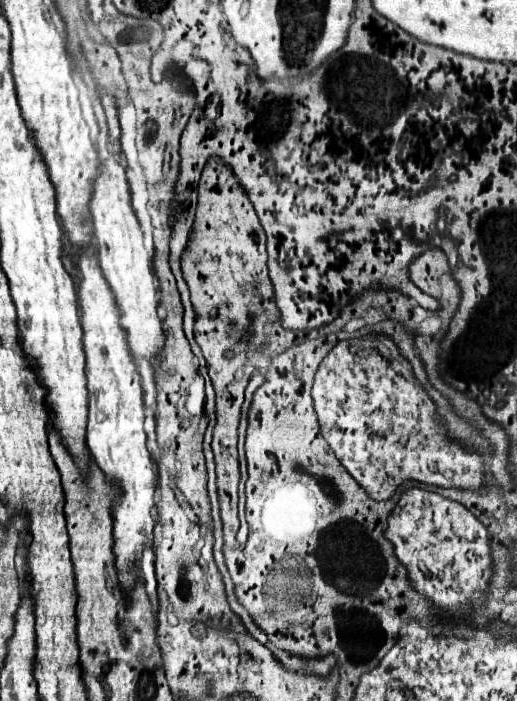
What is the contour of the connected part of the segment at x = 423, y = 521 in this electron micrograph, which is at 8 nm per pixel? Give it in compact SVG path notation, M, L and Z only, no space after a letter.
M410 488L408 492L402 494L392 516L388 518L386 538L394 544L398 560L402 560L402 564L408 568L412 586L424 592L426 596L430 596L434 604L438 604L440 608L464 606L470 602L482 604L482 598L488 592L488 578L492 570L490 542L488 542L486 528L462 504L422 488Z

